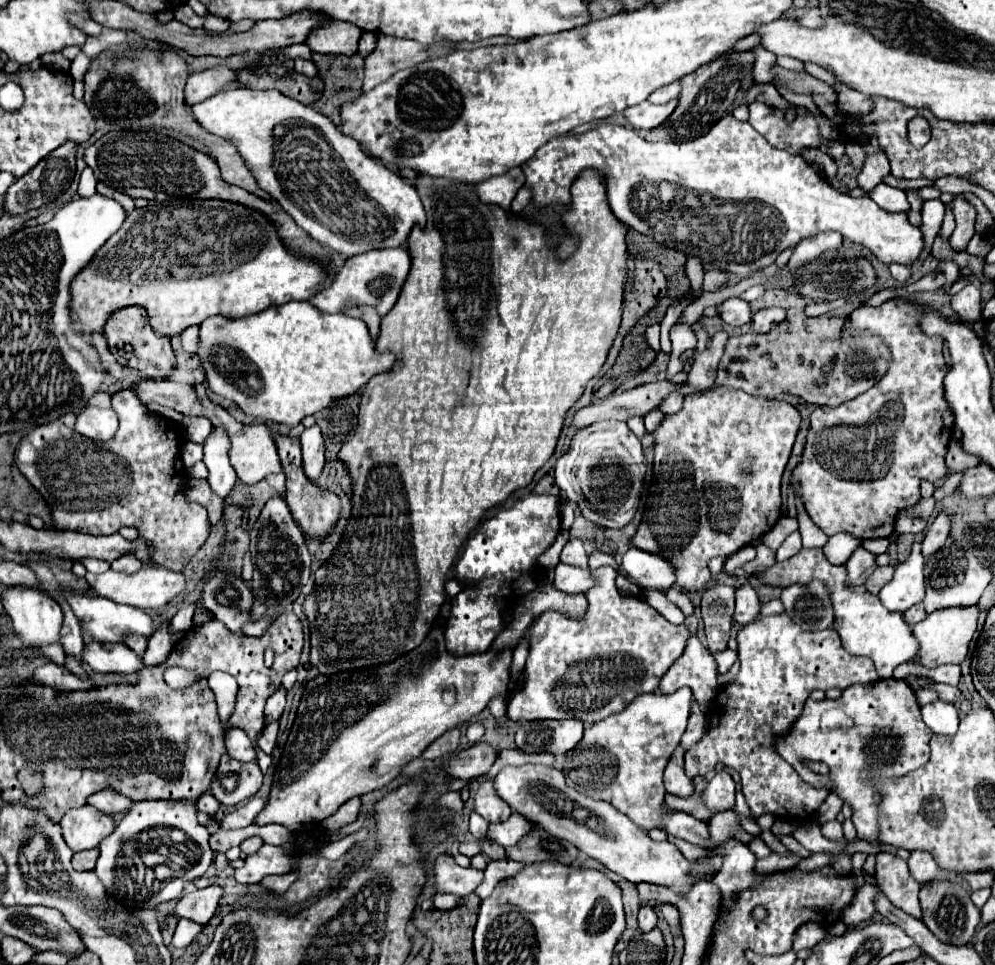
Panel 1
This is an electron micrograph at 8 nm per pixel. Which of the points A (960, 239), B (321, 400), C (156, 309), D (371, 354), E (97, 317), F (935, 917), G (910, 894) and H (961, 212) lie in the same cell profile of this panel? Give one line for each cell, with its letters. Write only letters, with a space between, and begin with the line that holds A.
A H
B D
C E
F
G

